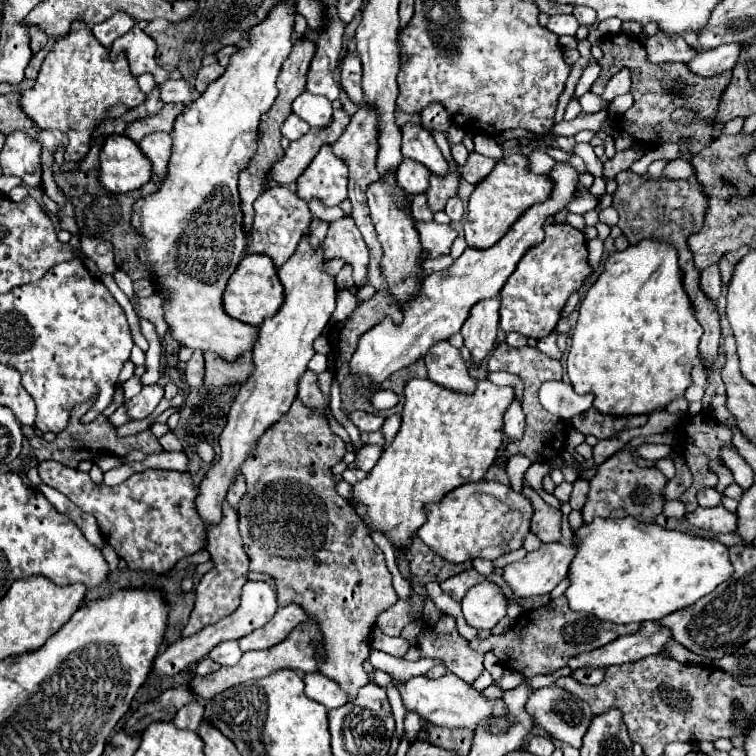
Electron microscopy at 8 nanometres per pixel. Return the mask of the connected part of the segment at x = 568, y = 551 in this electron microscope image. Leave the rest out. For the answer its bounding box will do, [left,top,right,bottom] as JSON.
[502,543,572,597]

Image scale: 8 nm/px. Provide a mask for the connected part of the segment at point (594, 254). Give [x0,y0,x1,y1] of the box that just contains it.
[588,239,602,271]

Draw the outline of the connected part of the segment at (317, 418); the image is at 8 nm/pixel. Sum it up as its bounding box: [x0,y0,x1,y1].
[238,399,398,703]

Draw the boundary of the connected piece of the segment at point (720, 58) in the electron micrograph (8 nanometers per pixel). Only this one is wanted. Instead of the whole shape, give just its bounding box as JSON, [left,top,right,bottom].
[688,43,752,77]

